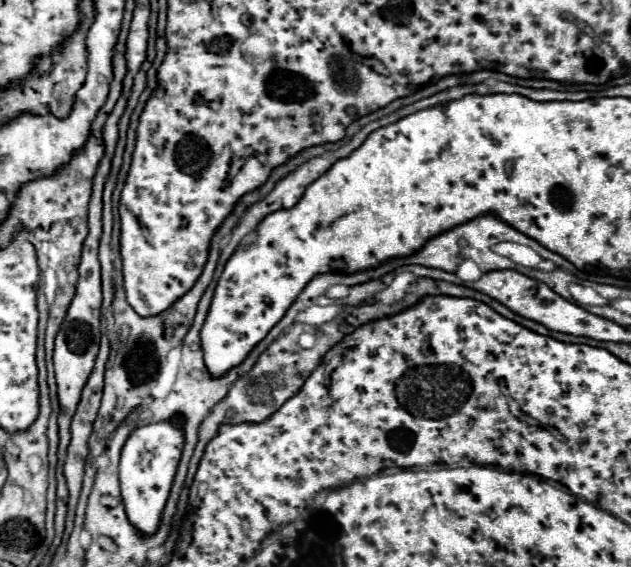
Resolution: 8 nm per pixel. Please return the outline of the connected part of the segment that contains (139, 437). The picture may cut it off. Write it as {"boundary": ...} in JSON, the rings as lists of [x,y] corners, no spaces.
{"boundary":[[[166,423],[142,425],[130,433],[120,455],[120,489],[130,523],[142,533],[152,535],[158,529],[174,473],[182,453],[182,435],[166,435]]]}

